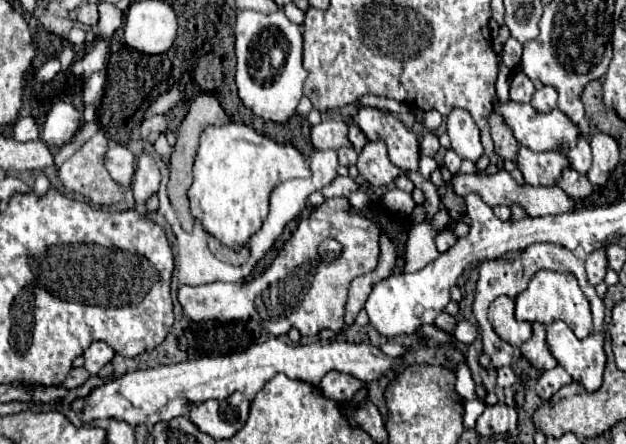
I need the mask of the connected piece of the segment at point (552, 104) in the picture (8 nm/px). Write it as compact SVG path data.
M541 87L531 99L531 107L539 113L549 113L557 109L557 91L553 87Z

